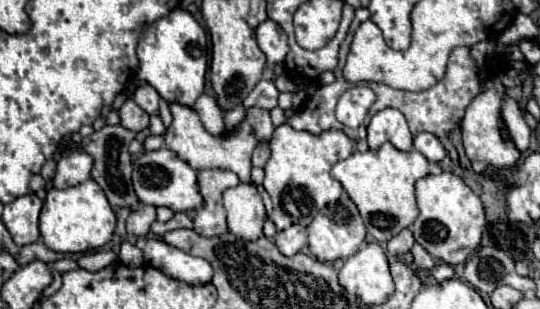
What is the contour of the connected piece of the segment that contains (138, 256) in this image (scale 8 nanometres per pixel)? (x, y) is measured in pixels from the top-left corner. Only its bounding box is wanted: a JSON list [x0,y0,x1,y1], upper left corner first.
[120,242,144,266]

